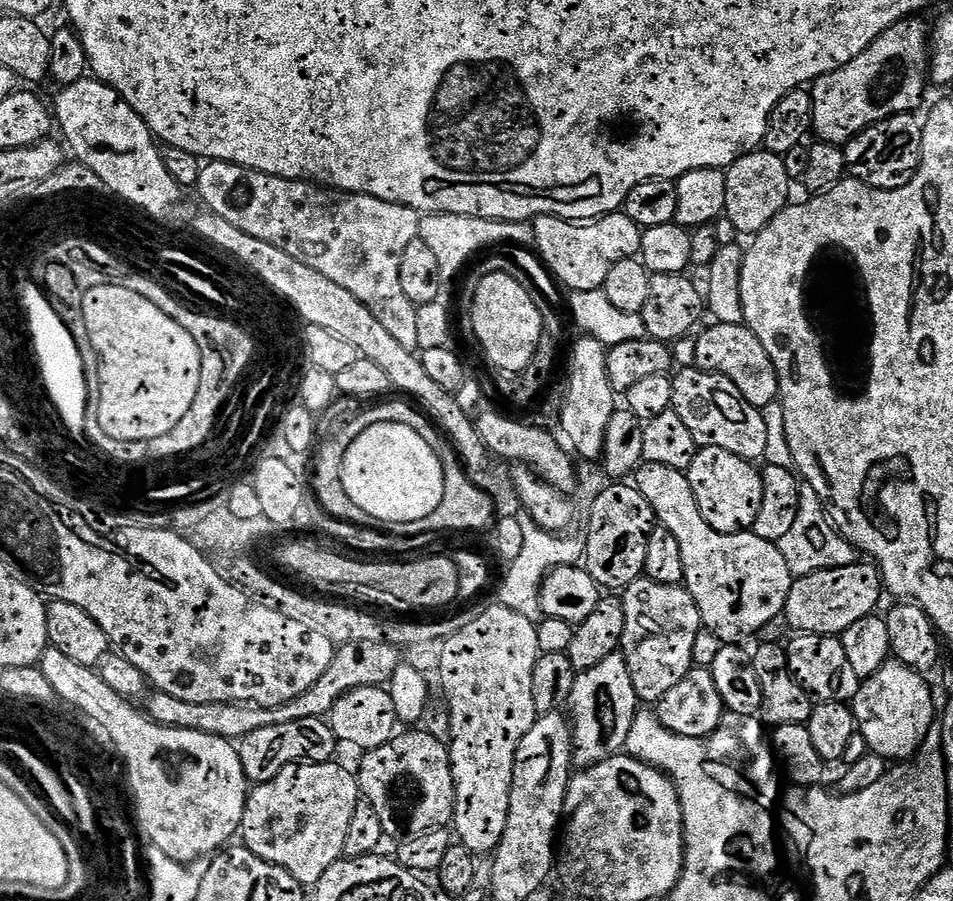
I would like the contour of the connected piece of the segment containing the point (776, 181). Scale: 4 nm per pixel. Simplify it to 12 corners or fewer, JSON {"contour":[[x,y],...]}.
{"contour":[[759,148],[725,171],[725,219],[755,236],[787,207],[781,155]]}

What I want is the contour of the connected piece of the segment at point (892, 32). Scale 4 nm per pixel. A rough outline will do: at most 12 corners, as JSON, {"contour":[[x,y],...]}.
{"contour":[[904,17],[812,82],[812,128],[842,146],[918,110],[930,32]]}

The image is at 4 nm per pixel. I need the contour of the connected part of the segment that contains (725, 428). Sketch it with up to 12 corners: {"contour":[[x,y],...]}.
{"contour":[[689,366],[670,408],[697,449],[764,460],[761,409],[730,378]]}

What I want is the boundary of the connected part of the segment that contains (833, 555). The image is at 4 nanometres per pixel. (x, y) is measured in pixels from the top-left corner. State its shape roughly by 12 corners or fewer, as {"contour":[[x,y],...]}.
{"contour":[[805,484],[777,544],[796,578],[858,558]]}

